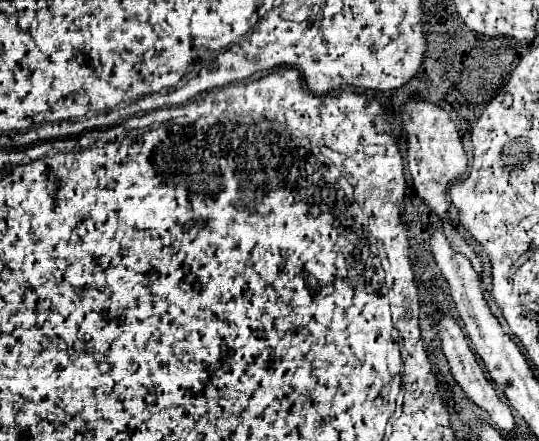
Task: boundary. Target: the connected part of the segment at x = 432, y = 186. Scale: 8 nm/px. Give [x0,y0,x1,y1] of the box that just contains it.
[400,101,484,277]

